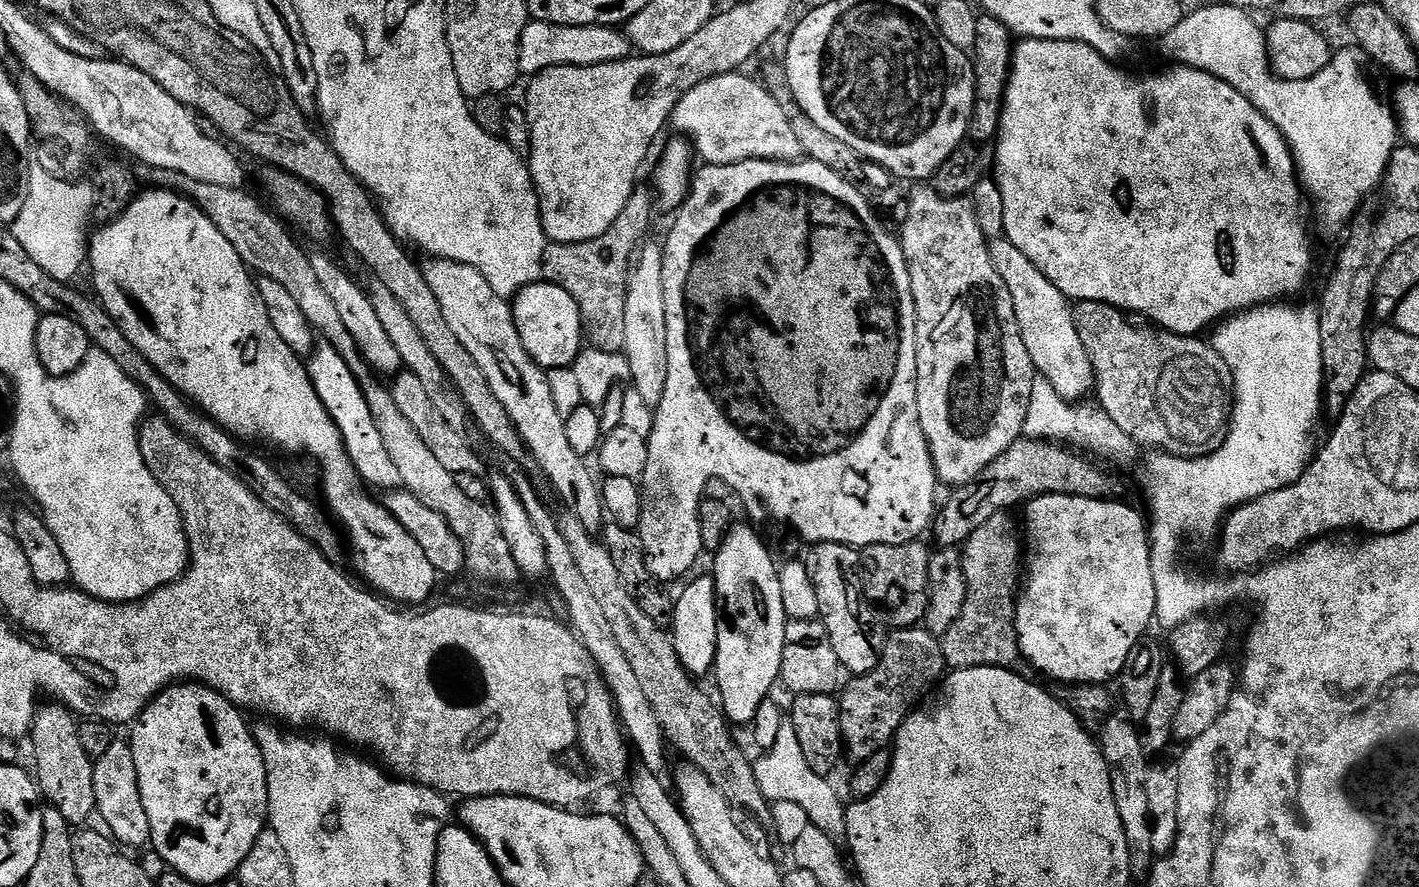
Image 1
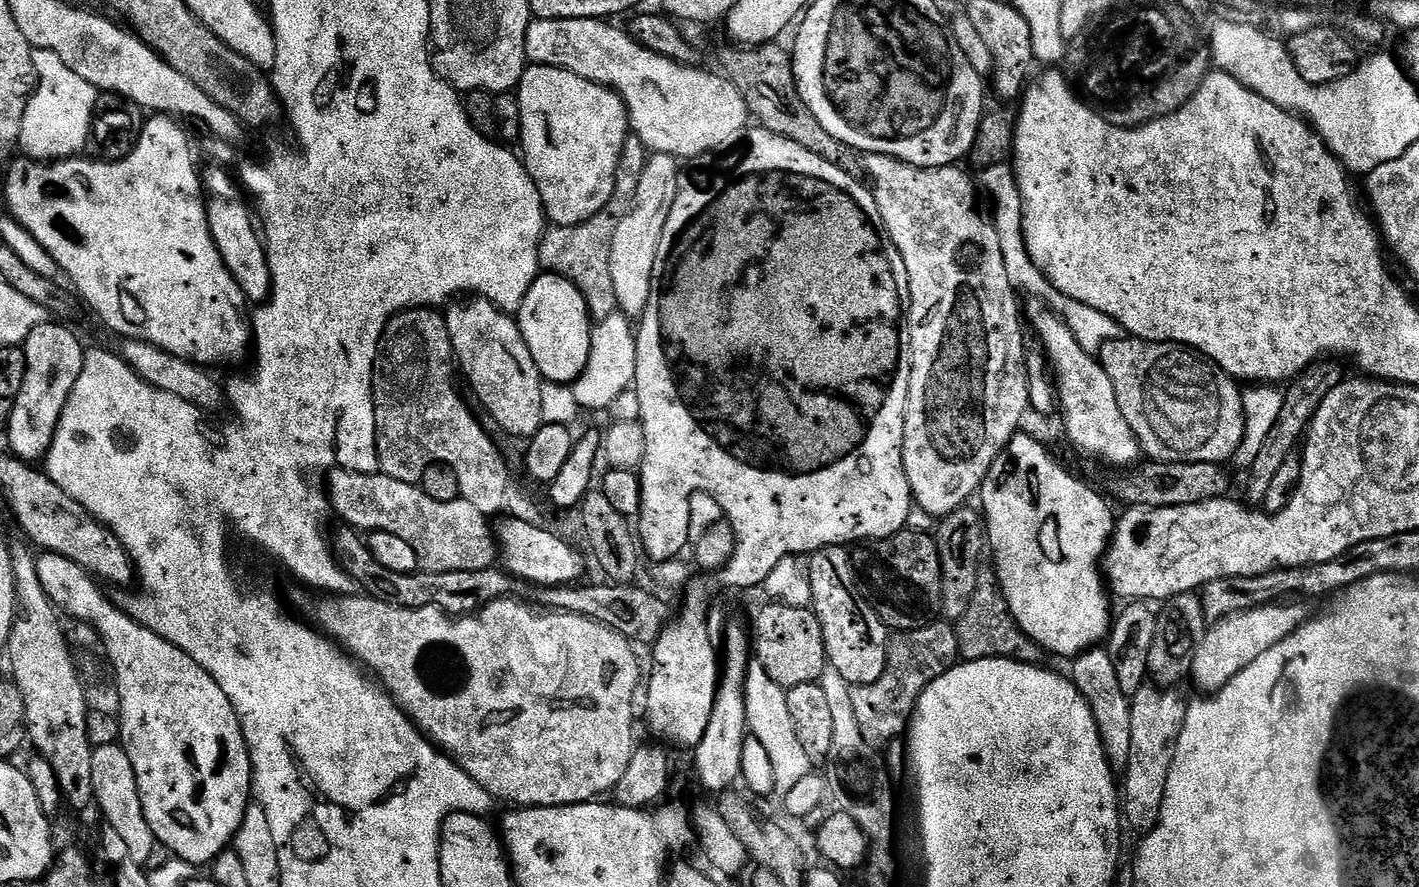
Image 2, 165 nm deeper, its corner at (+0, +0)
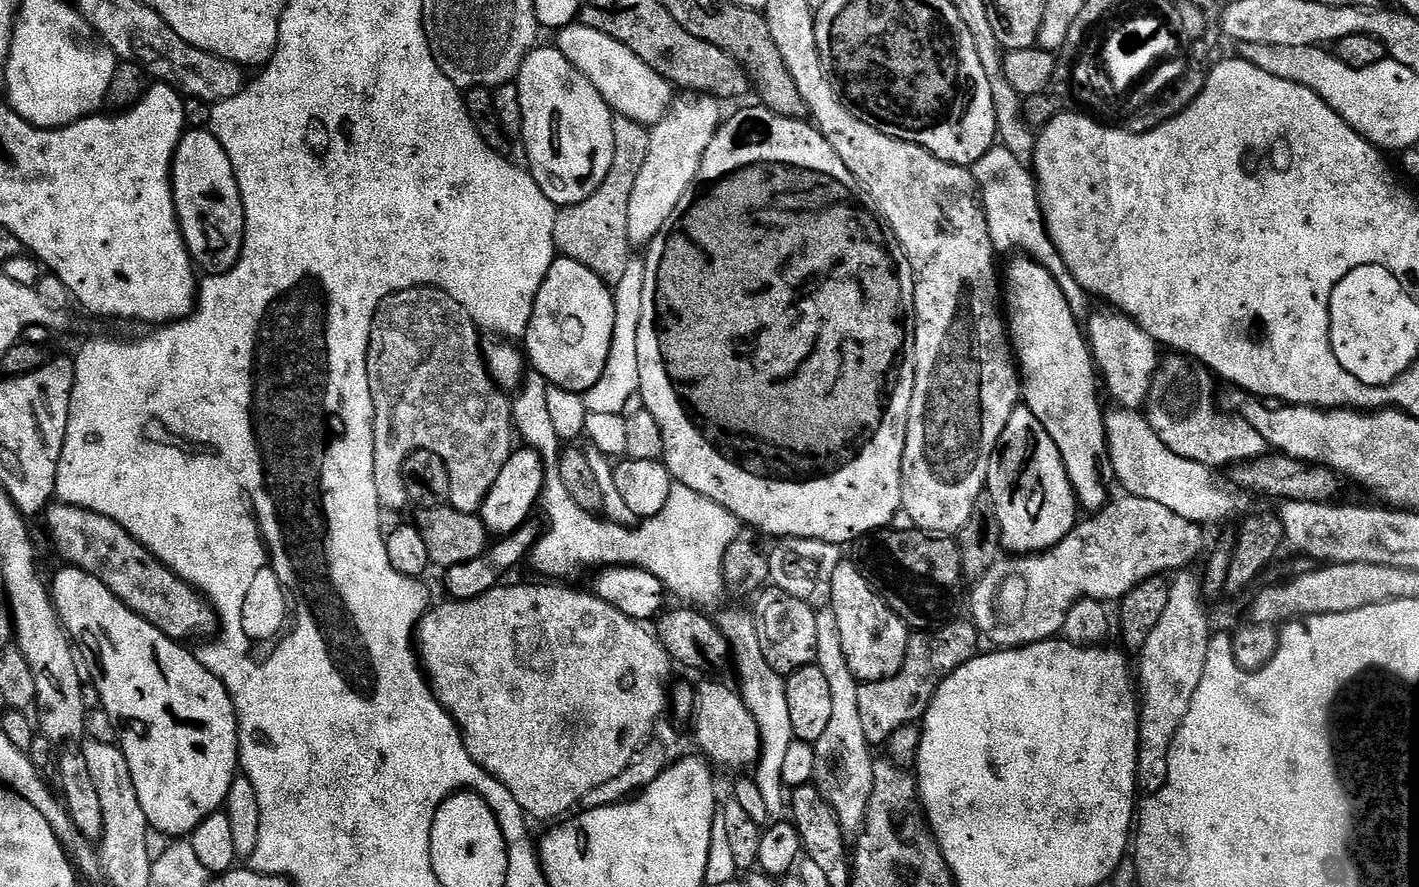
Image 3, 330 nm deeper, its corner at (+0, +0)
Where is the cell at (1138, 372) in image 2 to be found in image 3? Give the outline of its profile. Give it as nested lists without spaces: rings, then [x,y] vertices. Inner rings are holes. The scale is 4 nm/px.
[[[1180,354],[1169,357],[1169,360],[1167,357],[1156,369],[1156,377],[1152,379],[1146,401],[1146,415],[1154,434],[1158,434],[1158,438],[1162,438],[1162,442],[1166,442],[1166,446],[1170,446],[1174,454],[1205,464],[1213,470],[1224,470],[1233,464],[1241,464],[1244,460],[1258,458],[1269,451],[1270,445],[1266,438],[1262,438],[1262,434],[1258,434],[1258,430],[1254,430],[1254,426],[1250,426],[1250,422],[1246,422],[1239,414],[1219,416],[1216,413],[1216,404],[1212,401],[1213,377],[1199,363]]]

